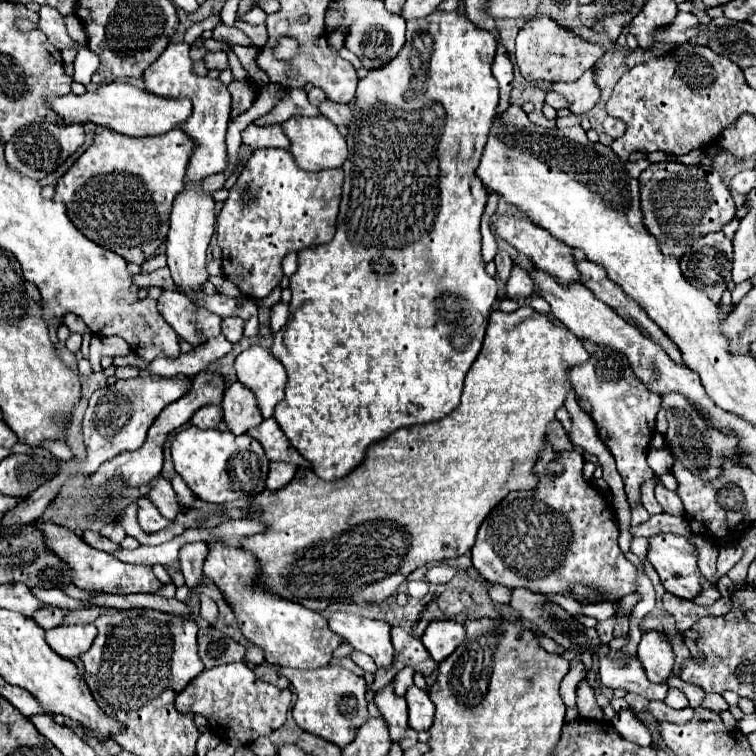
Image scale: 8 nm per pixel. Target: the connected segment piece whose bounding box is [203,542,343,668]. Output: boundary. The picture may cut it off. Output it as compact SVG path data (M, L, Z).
M209 542L213 544L209 548L209 554L207 554L207 560L203 564L203 572L215 582L215 586L225 594L229 606L233 608L235 612L235 618L239 622L239 628L243 632L243 636L257 644L263 654L265 654L265 660L269 664L275 664L275 666L291 666L291 668L317 668L317 666L327 666L333 658L333 650L343 644L343 638L335 632L329 630L327 626L327 620L323 618L323 614L319 612L313 612L301 604L291 604L289 600L283 600L283 598L277 598L273 596L271 592L267 592L265 588L261 588L257 584L257 560L249 554L249 552L243 552L241 548L235 548L235 546L225 546L225 544L219 544L219 542Z

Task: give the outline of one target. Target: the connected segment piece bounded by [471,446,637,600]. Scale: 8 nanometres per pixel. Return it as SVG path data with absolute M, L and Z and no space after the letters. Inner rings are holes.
M551 446L545 448L533 468L537 472L539 484L533 490L527 492L511 492L505 496L483 520L477 542L471 548L471 560L473 566L481 572L481 576L489 582L503 584L507 588L529 588L531 592L539 594L565 594L569 592L569 584L597 584L605 592L611 592L617 600L623 596L635 592L637 588L637 568L623 556L623 552L617 546L619 528L613 520L613 512L605 498L583 480L581 474L583 468L583 456L577 450L565 450L555 452ZM551 460L561 460L565 466L563 474L557 478L549 478L545 474L545 466Z

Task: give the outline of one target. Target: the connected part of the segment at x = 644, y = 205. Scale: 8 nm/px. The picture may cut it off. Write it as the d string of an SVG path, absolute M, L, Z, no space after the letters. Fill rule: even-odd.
M679 162L651 164L639 176L641 214L649 234L659 240L659 250L681 258L695 240L719 232L735 216L735 202L713 166L683 166Z

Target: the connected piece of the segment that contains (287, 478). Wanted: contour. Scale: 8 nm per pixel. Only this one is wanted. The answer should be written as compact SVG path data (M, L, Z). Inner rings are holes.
M271 462L269 476L267 476L267 488L269 490L277 490L277 488L287 486L293 480L293 472L295 472L295 464Z

